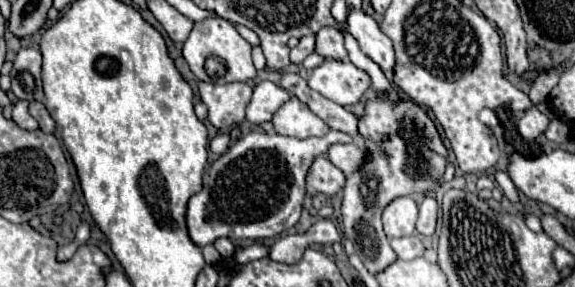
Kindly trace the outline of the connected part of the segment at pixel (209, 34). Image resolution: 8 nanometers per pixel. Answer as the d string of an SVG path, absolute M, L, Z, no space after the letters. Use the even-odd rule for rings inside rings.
M205 18L201 22L195 22L189 38L183 44L183 58L187 60L191 72L199 80L203 80L203 82L209 80L209 76L203 70L203 62L205 62L207 56L219 56L219 58L223 58L227 62L227 72L221 78L223 84L229 84L229 82L247 82L247 80L255 78L255 74L257 74L257 70L253 66L253 60L251 60L251 44L235 30L235 26L229 20L223 20L223 18Z

